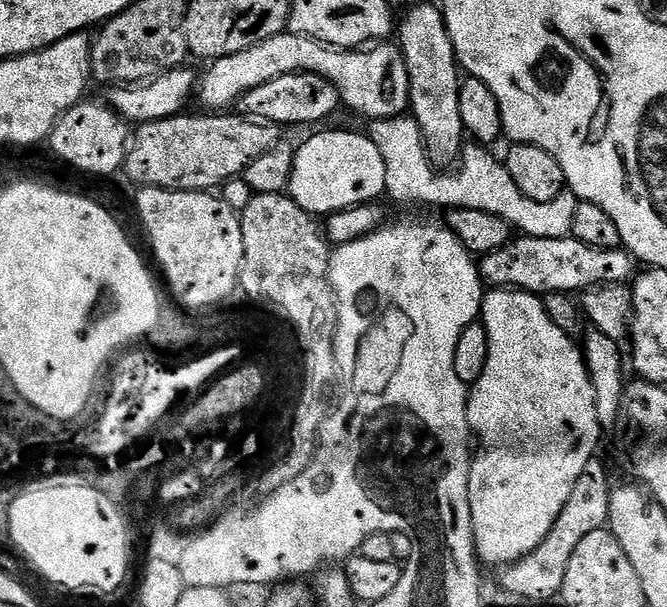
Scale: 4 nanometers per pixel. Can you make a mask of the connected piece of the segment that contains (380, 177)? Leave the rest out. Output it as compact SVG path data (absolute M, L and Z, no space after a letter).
M320 132L312 136L296 149L294 170L286 189L287 195L292 197L302 210L311 216L327 218L333 212L341 212L359 204L370 204L379 201L385 195L386 162L382 162L382 154L378 154L378 146L372 141L371 135L360 132Z

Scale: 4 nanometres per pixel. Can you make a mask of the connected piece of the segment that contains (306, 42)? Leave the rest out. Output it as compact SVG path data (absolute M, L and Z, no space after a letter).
M287 30L274 38L266 38L266 42L258 42L238 54L230 54L226 58L218 58L207 65L208 68L199 77L198 96L208 110L228 110L237 103L254 86L262 86L274 78L282 78L291 72L309 72L326 78L338 90L340 103L345 109L353 108L360 116L368 116L369 121L388 120L392 116L403 116L409 111L408 95L410 94L410 78L406 74L406 62L399 47L392 42L376 42L371 46L351 48L336 48L332 44L323 44L309 36L299 36L297 32Z

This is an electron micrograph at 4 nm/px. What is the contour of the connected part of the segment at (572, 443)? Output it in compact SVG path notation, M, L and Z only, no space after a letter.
M498 288L489 291L480 308L480 316L490 342L490 354L486 354L486 370L482 370L482 378L478 378L478 382L471 385L468 394L468 426L471 435L475 439L477 436L481 446L484 447L484 453L481 456L479 453L478 458L473 459L470 470L468 497L470 498L472 537L476 543L476 555L485 565L488 563L507 566L530 554L542 543L546 534L550 534L554 522L558 522L558 514L562 514L562 506L566 506L566 501L574 491L574 482L578 482L582 470L586 470L588 463L597 455L596 447L600 444L602 425L598 422L598 410L594 410L594 386L590 382L588 367L584 364L583 351L573 337L567 336L562 330L558 330L558 326L554 326L554 322L550 322L550 314L546 314L543 299L539 295L515 288Z

